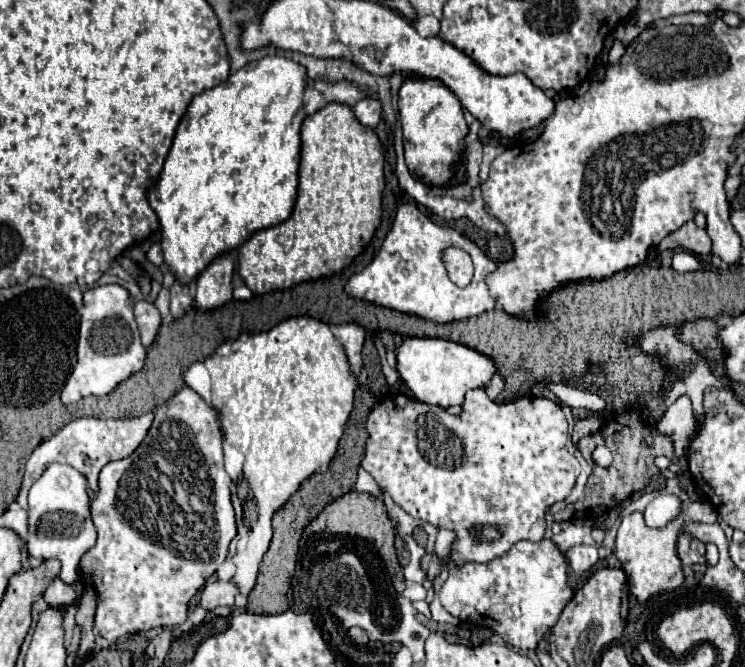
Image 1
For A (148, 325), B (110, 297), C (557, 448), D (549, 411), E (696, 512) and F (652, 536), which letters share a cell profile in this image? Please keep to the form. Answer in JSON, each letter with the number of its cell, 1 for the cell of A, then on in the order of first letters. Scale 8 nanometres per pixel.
{"A":1,"B":2,"C":3,"D":3,"E":4,"F":4}

